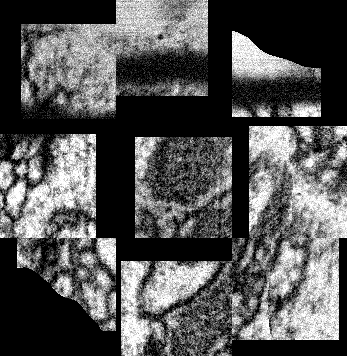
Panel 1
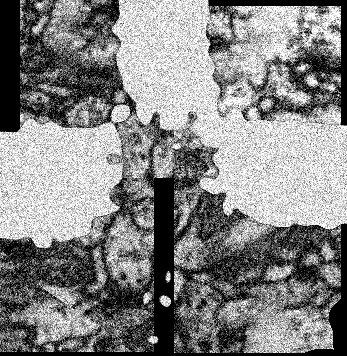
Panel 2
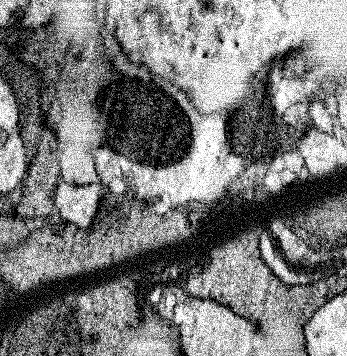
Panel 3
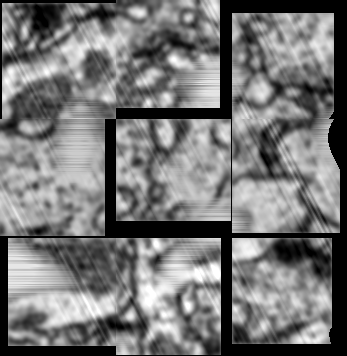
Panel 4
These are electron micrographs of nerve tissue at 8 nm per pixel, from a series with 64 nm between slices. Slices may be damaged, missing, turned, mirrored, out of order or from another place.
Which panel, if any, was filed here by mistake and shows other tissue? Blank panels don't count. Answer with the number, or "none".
3

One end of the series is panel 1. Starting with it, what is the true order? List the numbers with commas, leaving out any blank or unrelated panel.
1, 2, 4

